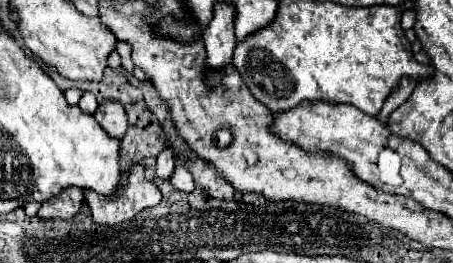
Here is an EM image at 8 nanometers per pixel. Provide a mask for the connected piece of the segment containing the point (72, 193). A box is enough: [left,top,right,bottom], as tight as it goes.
[38,187,82,219]

